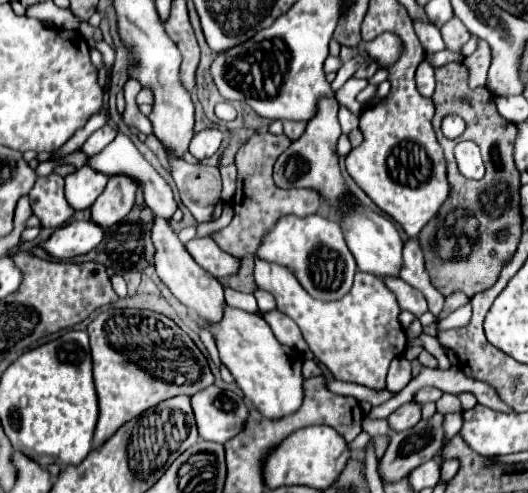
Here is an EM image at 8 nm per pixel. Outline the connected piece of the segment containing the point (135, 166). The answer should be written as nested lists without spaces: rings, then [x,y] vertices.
[[[119,132],[117,138],[103,150],[99,152],[99,156],[91,156],[87,160],[87,166],[91,166],[93,170],[101,172],[101,174],[107,174],[107,176],[115,176],[115,174],[125,174],[129,176],[131,180],[135,180],[141,188],[143,188],[143,198],[147,200],[147,206],[153,210],[153,214],[157,216],[163,216],[163,218],[171,218],[173,212],[177,210],[177,204],[175,204],[175,198],[173,198],[173,192],[169,188],[169,184],[155,172],[155,168],[139,154],[139,150],[135,148],[135,144],[123,134]]]

